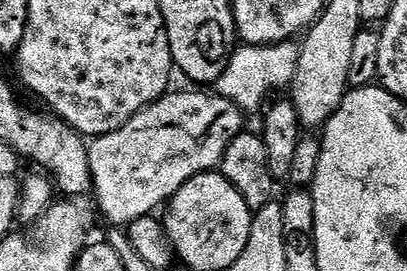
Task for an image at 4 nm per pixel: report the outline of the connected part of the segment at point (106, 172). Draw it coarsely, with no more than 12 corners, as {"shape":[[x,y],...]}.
{"shape":[[169,91],[91,138],[112,225],[150,217],[245,132],[212,91]]}

